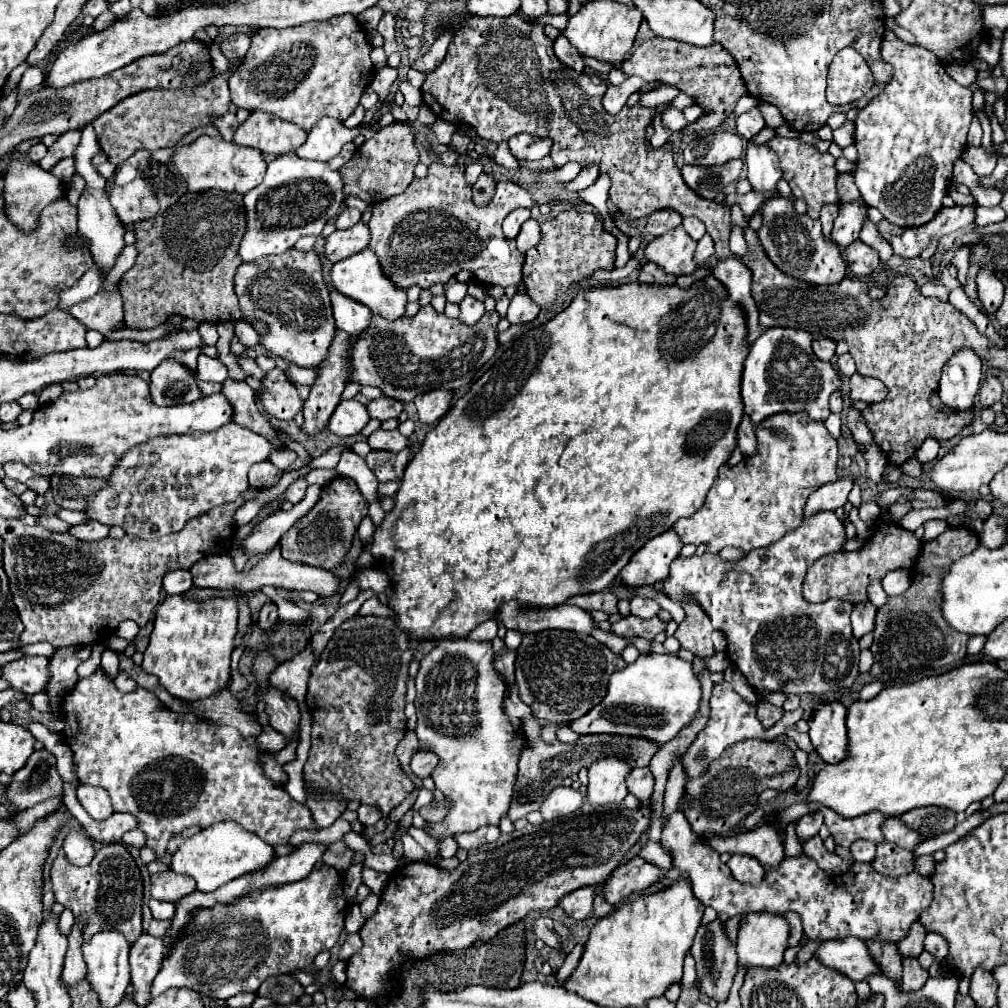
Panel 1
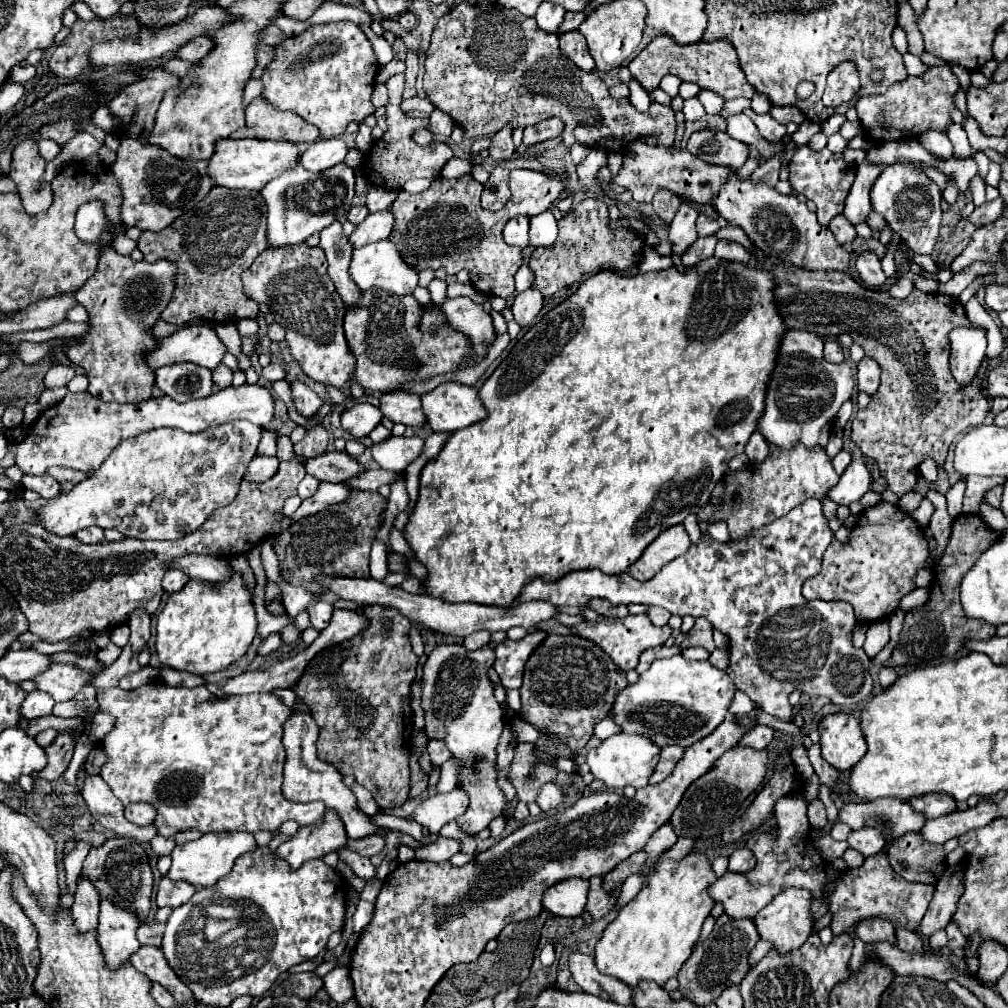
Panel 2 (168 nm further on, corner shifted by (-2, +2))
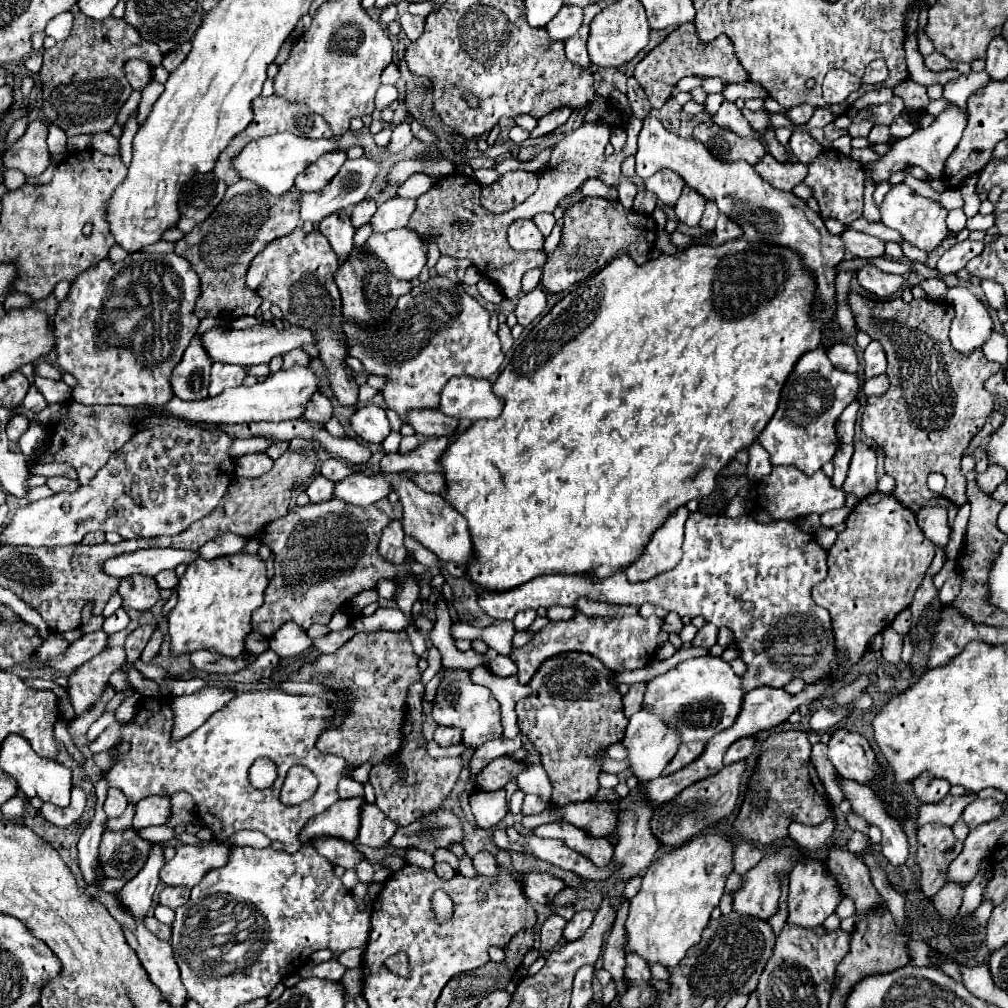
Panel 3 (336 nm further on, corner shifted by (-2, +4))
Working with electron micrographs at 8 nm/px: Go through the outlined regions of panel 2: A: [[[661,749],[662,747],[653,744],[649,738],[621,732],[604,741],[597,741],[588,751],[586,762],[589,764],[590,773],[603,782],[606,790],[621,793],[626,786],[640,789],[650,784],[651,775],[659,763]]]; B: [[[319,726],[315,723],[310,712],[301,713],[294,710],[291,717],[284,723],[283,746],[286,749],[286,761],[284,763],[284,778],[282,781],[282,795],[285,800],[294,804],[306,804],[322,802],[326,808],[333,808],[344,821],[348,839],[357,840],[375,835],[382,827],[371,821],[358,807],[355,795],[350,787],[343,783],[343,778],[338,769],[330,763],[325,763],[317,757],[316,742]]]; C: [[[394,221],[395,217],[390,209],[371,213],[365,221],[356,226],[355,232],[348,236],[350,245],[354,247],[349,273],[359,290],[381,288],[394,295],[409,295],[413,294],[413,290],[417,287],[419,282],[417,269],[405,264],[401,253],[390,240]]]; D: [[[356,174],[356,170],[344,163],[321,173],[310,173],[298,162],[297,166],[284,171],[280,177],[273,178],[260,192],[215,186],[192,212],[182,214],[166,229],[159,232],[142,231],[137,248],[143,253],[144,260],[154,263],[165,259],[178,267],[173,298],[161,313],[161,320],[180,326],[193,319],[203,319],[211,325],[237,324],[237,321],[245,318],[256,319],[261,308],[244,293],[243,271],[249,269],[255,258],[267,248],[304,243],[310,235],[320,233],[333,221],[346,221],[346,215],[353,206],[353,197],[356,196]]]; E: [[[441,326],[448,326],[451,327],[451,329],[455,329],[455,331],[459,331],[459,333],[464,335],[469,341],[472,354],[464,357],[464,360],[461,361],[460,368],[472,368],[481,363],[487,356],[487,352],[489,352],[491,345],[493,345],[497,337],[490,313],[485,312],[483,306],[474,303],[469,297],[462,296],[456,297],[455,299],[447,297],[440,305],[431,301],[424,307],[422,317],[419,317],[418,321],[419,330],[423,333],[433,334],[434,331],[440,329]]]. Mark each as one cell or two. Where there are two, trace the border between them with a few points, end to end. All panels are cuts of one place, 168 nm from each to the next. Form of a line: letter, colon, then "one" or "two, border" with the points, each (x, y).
A: one
B: one
C: two, border (389, 238), (369, 242), (354, 248)
D: two, border (260, 191), (260, 195), (267, 207), (266, 237), (269, 247)
E: one

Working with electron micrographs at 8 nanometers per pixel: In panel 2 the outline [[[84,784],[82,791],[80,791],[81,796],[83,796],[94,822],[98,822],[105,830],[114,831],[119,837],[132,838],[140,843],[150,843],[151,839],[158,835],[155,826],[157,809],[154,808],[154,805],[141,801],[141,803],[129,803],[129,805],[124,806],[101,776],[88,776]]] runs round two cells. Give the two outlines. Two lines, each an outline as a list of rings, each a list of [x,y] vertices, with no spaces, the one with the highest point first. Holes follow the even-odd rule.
[[[88,776],[84,784],[80,791],[81,796],[94,822],[98,822],[105,830],[114,831],[119,837],[132,838],[140,843],[150,843],[151,839],[158,835],[155,824],[138,826],[127,821],[123,803],[115,797],[101,776]]]
[[[145,801],[129,803],[129,805],[124,806],[124,817],[135,825],[149,826],[155,824],[157,809],[154,808],[154,805],[147,804]]]

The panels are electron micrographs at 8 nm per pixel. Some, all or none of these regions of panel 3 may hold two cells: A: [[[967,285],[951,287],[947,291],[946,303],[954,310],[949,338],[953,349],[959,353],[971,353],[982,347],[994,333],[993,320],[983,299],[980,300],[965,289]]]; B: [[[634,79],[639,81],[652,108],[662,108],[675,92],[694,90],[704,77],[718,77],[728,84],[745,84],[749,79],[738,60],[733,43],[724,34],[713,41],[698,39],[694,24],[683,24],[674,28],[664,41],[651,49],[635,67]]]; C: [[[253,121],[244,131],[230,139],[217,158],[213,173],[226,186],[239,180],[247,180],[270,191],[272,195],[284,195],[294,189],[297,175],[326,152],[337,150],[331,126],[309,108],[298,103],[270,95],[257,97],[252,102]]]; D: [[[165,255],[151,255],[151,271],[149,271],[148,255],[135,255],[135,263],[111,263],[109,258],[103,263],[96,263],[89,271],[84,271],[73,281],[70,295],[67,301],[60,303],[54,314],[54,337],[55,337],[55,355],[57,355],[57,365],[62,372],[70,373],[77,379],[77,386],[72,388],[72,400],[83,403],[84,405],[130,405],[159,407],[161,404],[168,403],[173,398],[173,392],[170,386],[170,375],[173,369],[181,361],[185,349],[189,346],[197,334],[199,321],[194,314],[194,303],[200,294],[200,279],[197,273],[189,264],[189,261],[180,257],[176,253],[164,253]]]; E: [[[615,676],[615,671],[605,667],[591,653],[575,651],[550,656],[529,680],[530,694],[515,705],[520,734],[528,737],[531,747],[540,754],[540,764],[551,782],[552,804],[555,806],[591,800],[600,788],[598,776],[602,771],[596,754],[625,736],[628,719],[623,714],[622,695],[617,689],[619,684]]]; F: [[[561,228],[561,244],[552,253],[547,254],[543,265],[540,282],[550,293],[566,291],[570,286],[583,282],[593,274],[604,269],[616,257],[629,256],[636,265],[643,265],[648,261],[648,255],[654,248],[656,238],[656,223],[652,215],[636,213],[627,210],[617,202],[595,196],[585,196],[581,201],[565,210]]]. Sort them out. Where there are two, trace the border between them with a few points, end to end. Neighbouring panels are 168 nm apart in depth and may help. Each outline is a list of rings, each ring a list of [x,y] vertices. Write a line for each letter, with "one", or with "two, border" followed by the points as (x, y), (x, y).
A: one
B: two, border (703, 78), (695, 75), (683, 76), (675, 83), (673, 87), (675, 91)
C: two, border (332, 138), (311, 138), (281, 131), (250, 140), (230, 161), (231, 167), (240, 179)
D: one
E: one
F: one

